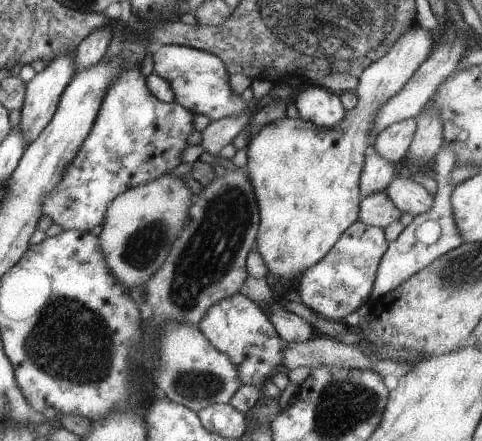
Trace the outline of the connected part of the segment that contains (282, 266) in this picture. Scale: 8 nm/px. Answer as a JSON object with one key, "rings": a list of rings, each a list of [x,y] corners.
{"rings":[[[418,24],[408,28],[385,56],[361,72],[354,88],[357,102],[335,126],[317,126],[299,116],[285,116],[264,124],[250,138],[243,168],[258,206],[255,246],[271,274],[297,283],[305,269],[327,254],[342,230],[358,219],[358,178],[370,148],[368,135],[374,116],[431,52],[434,44],[428,31]]]}

